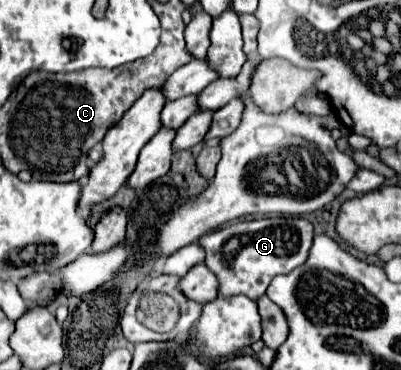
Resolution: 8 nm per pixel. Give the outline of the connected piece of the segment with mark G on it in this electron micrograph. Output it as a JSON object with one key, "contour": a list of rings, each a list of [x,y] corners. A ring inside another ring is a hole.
{"contour":[[[261,218],[251,222],[233,222],[205,234],[199,244],[205,248],[205,264],[219,278],[219,296],[247,294],[257,300],[265,294],[275,274],[287,274],[301,266],[313,242],[313,224],[305,218]]]}

